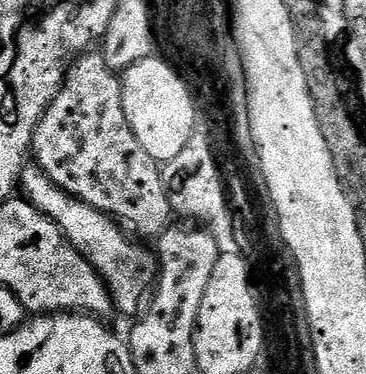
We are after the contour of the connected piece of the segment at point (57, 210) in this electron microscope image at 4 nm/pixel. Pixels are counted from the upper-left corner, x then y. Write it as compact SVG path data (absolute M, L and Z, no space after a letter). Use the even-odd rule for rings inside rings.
M38 167L24 168L21 193L30 201L33 208L40 209L66 235L67 242L99 272L103 282L107 284L107 292L111 294L114 308L120 309L123 313L138 314L157 280L156 254L152 250L150 253L149 250L142 249L139 246L142 244L136 243L124 233L112 217L107 217L101 211L81 203L61 187L54 185ZM143 296L145 296L144 301ZM139 304L141 304L140 309Z

